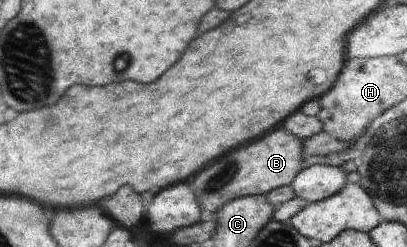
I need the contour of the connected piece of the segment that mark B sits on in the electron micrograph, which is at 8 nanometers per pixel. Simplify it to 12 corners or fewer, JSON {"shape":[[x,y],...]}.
{"shape":[[284,127],[224,155],[192,181],[215,214],[265,196],[301,170],[300,136]]}

